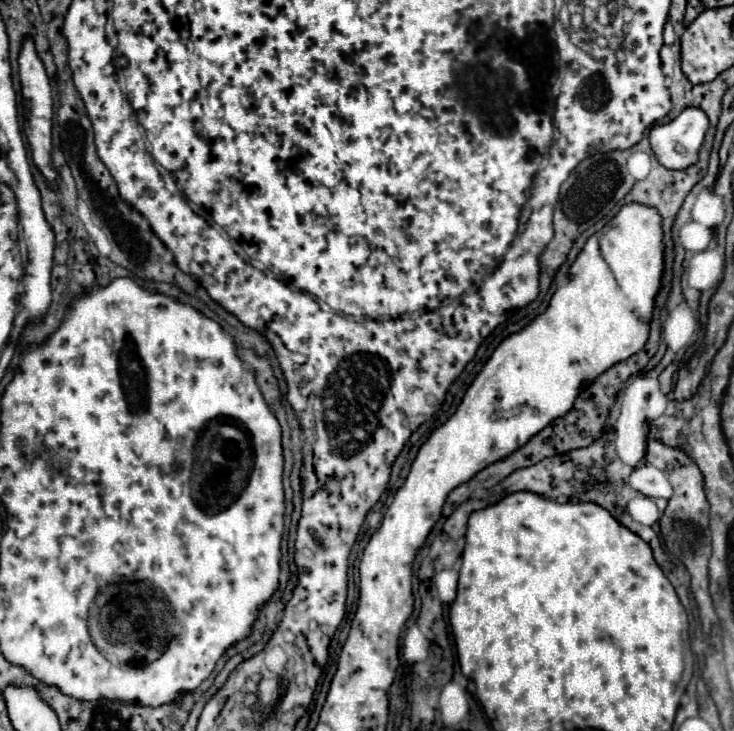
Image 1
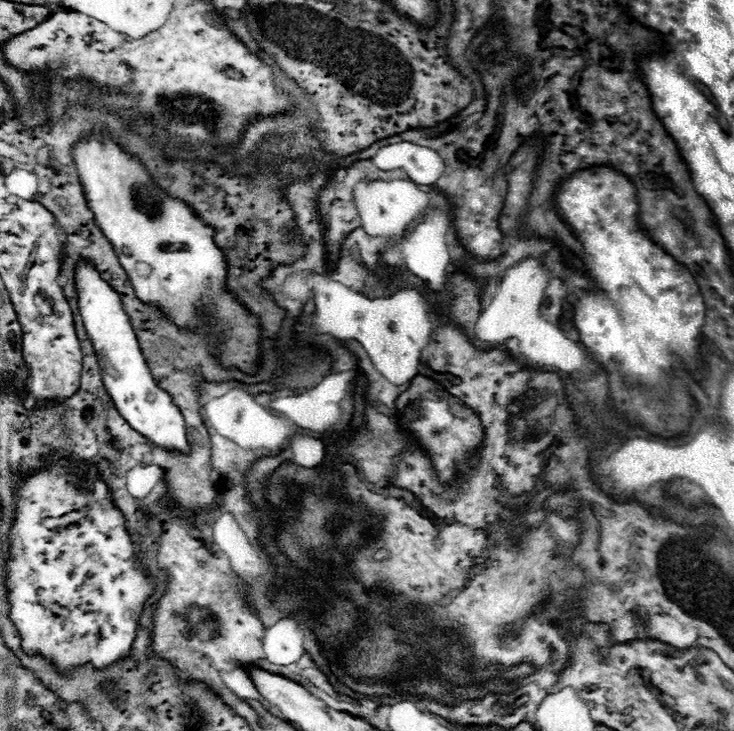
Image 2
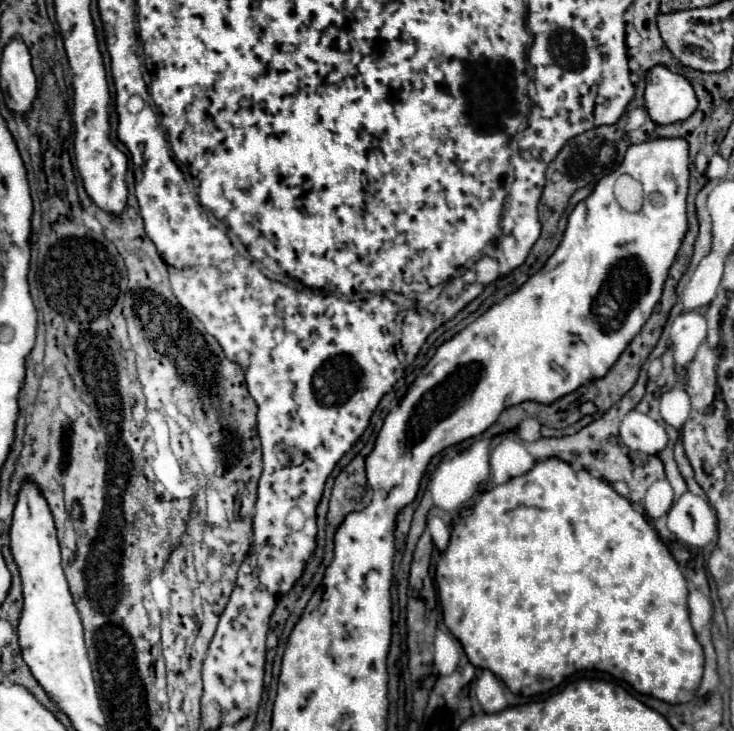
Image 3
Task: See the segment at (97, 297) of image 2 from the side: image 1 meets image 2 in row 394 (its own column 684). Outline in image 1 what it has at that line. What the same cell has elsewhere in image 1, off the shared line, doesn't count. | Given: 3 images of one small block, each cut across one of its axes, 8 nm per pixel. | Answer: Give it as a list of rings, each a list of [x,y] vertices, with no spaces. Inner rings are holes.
[[[686,108],[678,118],[650,130],[650,146],[668,170],[684,170],[698,162],[708,130],[708,118],[698,108]]]

